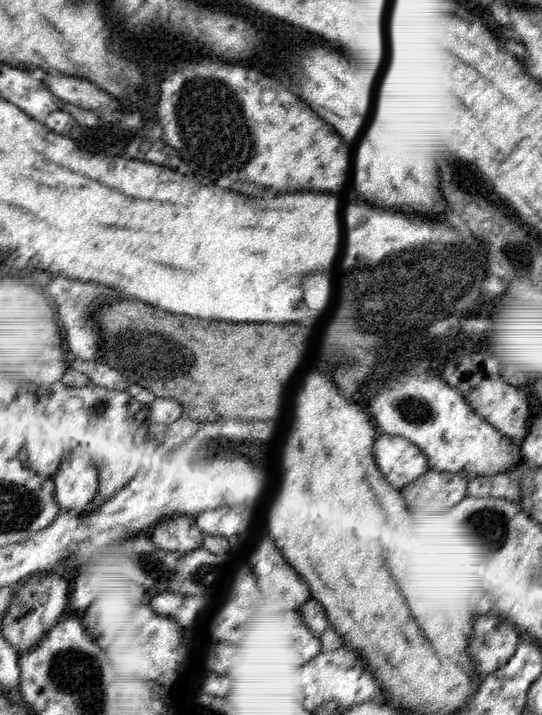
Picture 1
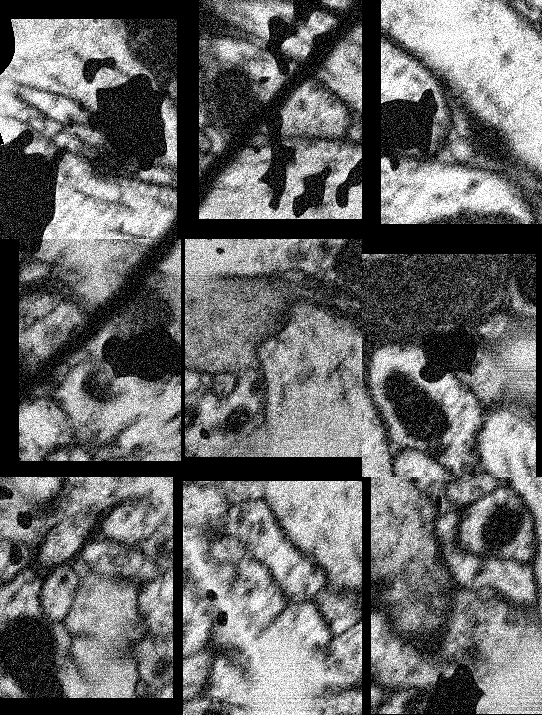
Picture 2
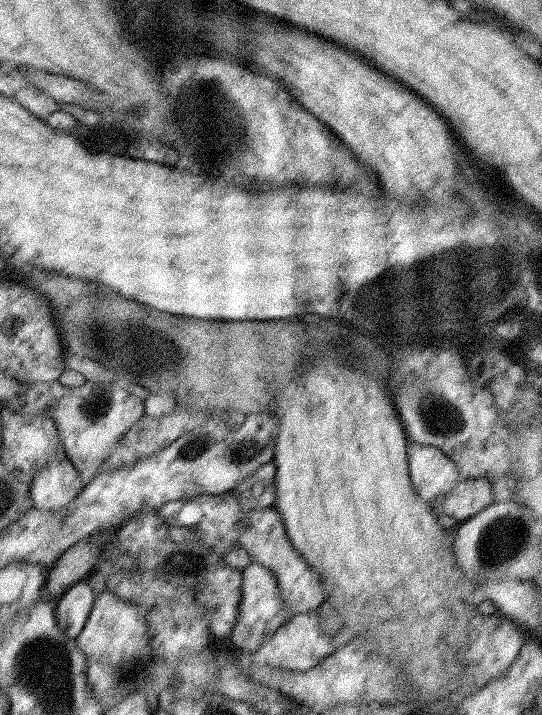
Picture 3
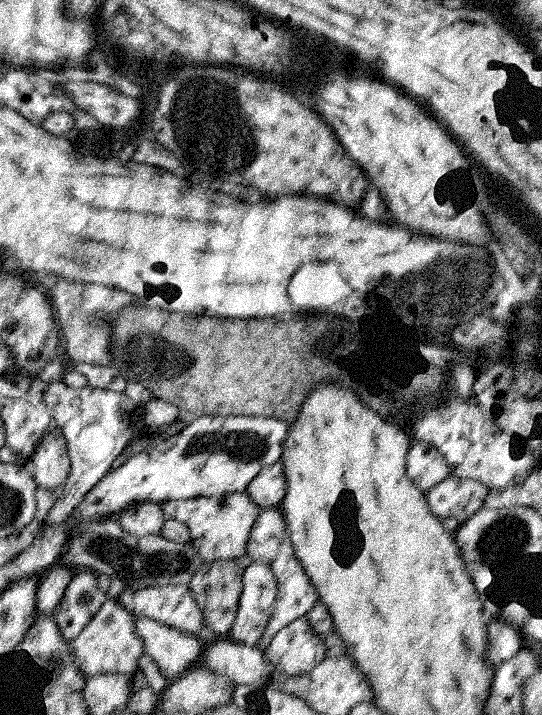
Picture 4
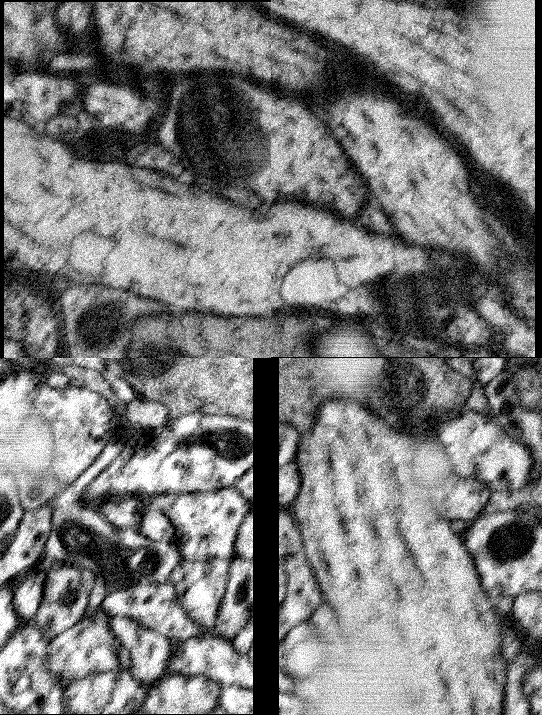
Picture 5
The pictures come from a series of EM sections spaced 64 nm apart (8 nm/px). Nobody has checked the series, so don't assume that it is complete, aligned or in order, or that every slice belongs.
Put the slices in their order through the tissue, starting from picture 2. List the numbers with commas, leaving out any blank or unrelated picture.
2, 3, 1, 4, 5

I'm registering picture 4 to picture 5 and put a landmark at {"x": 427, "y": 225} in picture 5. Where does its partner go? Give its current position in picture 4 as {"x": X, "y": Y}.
{"x": 434, "y": 226}

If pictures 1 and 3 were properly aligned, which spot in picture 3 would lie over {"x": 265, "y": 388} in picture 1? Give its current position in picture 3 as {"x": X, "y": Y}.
{"x": 250, "y": 384}

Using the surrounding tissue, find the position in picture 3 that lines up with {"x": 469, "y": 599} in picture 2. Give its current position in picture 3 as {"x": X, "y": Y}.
{"x": 469, "y": 613}

